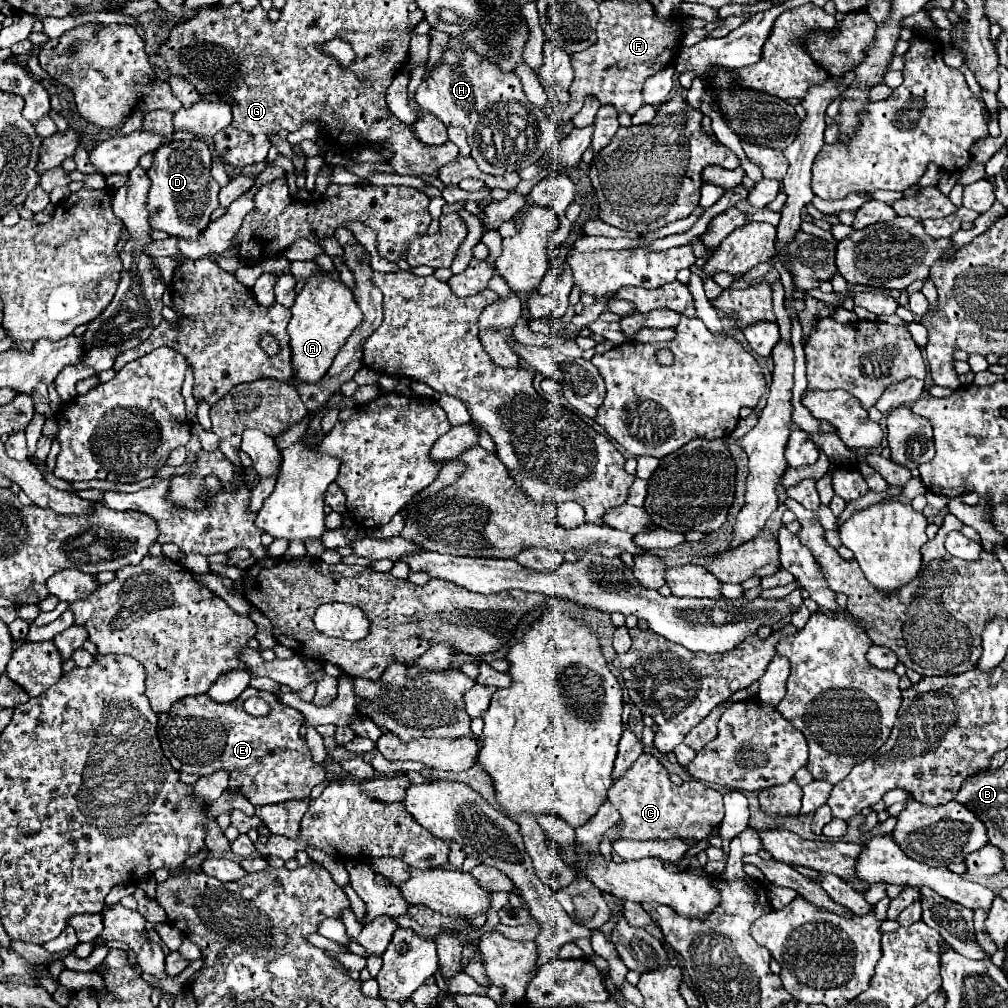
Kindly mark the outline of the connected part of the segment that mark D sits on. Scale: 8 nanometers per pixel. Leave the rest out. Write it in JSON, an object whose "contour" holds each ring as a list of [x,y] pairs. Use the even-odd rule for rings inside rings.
{"contour":[[[204,140],[172,142],[154,152],[154,162],[148,168],[152,180],[148,212],[154,230],[164,230],[168,236],[178,236],[182,240],[198,240],[210,224],[210,214],[218,208],[220,186],[210,174],[210,162],[212,152]]]}

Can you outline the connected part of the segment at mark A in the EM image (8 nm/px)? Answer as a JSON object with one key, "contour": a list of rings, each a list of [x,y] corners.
{"contour":[[[318,268],[316,276],[310,276],[302,286],[290,312],[292,318],[288,322],[288,334],[294,374],[302,382],[318,382],[318,378],[322,378],[330,368],[338,350],[346,344],[348,336],[356,330],[358,322],[362,322],[362,310],[358,308],[354,292],[338,278],[336,272],[324,272]]]}

